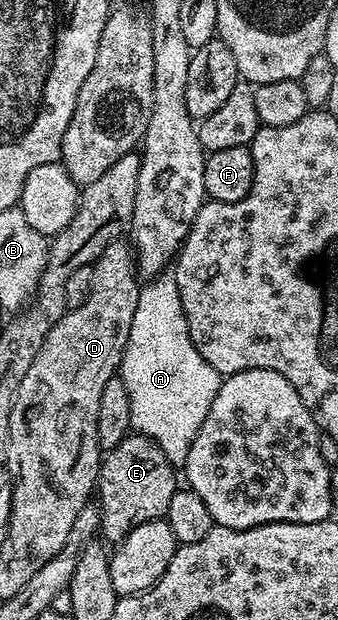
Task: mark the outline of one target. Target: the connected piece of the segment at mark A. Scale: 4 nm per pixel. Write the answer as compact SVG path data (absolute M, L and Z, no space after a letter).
M172 274L147 279L141 285L120 375L124 386L128 386L131 429L156 442L170 464L185 465L188 450L200 426L204 426L204 418L212 410L212 398L216 398L224 378L200 358L200 350L196 350L190 337L180 290Z

